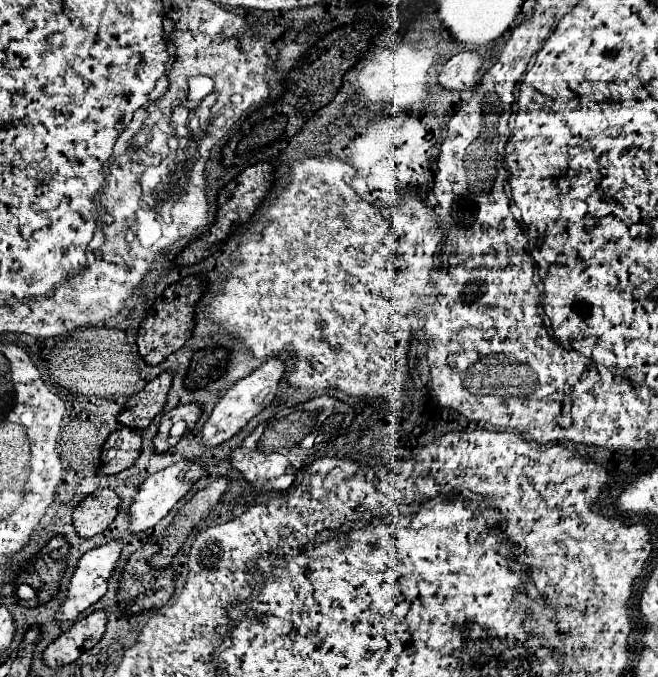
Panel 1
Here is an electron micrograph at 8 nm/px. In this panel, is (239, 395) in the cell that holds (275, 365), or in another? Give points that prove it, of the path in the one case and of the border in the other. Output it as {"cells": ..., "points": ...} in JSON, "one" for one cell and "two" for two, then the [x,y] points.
{"cells":"one","points":[[255,377]]}

